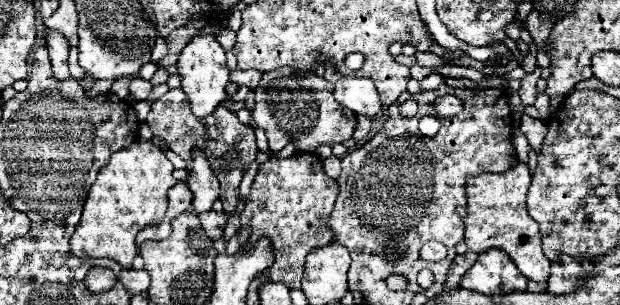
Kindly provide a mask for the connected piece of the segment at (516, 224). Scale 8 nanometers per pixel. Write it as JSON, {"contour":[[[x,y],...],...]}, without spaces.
{"contour":[[[517,163],[505,173],[481,173],[467,177],[467,215],[465,215],[465,243],[471,251],[483,253],[491,247],[505,251],[517,269],[531,281],[549,279],[549,259],[541,249],[539,225],[525,209],[525,195],[531,183],[531,173],[525,163]]]}

